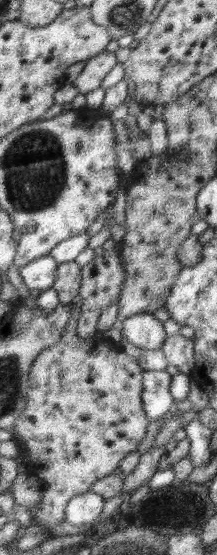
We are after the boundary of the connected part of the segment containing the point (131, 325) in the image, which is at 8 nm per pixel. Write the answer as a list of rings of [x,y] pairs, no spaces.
[[[140,313],[122,320],[121,334],[129,343],[143,350],[160,349],[163,345],[163,341],[167,339],[163,321],[159,321],[152,313]]]

